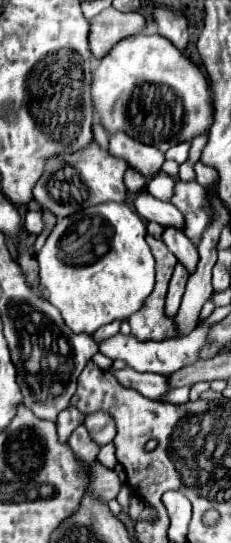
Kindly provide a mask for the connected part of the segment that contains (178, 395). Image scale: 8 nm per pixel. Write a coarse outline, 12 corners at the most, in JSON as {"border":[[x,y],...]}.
{"border":[[179,387],[163,401],[187,403],[191,387]]}

